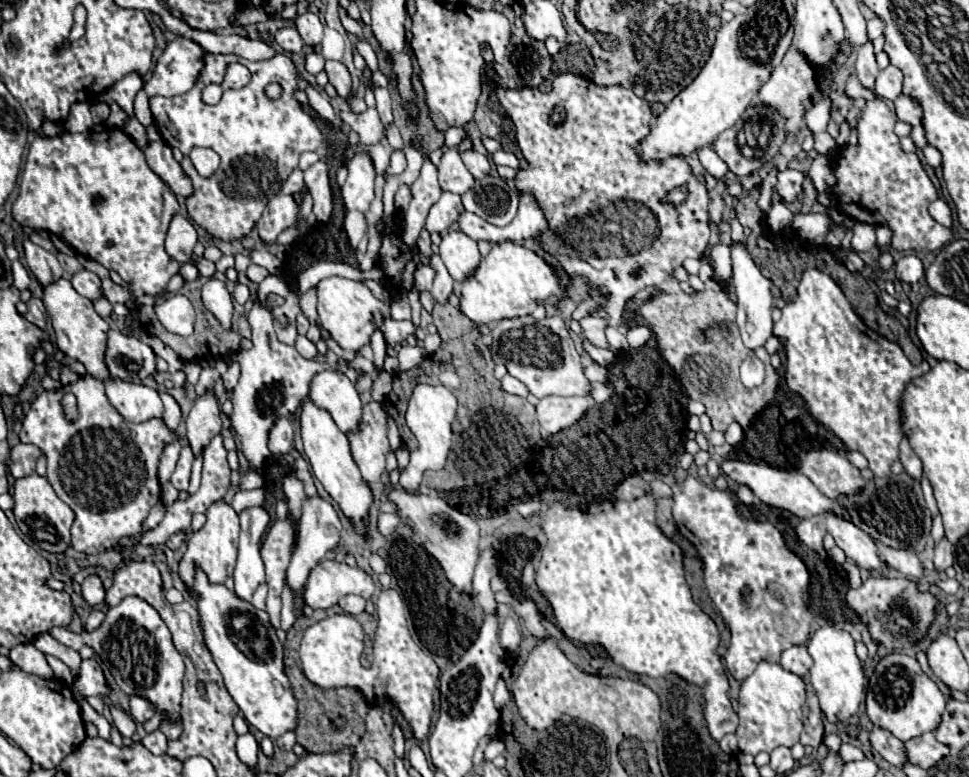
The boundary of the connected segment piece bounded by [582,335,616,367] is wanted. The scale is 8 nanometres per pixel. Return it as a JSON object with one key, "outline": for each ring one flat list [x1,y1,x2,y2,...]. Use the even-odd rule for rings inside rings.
{"outline":[[582,335,582,347,584,347,584,351,598,363,598,365,602,365,602,367,606,367,606,365,610,365,612,361,614,361,614,353,612,351,608,351,608,349,602,349,602,347,596,347,596,345,592,345,584,335]]}

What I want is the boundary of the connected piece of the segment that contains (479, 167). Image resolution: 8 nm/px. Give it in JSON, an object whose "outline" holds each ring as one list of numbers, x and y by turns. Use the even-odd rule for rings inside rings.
{"outline":[[468,149,468,151,460,151,460,157,466,165,466,169,472,173,472,177,486,177,492,169,490,161,486,155,478,153,476,149]]}

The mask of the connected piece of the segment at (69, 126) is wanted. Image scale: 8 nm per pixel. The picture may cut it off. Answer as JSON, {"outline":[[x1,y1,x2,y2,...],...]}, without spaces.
{"outline":[[78,103,74,105,74,109,70,111,68,121,64,123,64,131,68,133,84,133,92,129,92,115,88,109,88,103]]}

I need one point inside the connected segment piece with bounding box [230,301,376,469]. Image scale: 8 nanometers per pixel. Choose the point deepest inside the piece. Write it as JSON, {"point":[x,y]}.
{"point":[274,378]}

